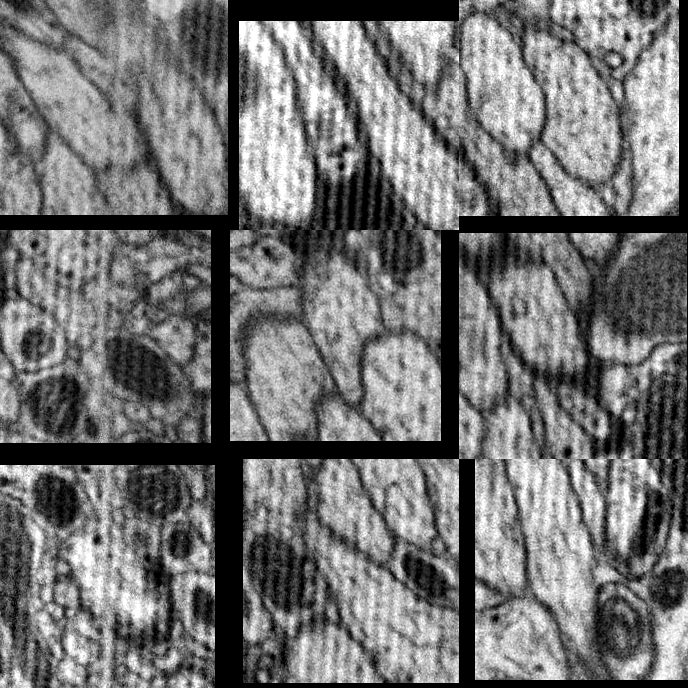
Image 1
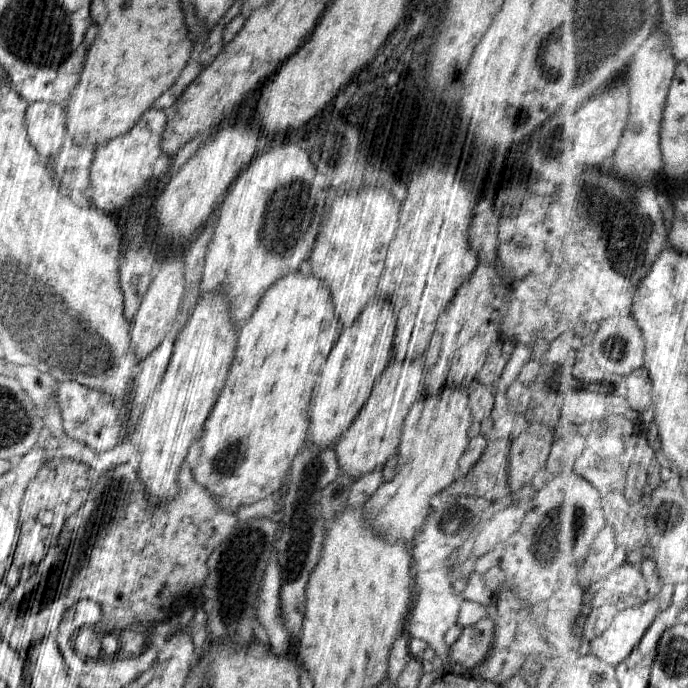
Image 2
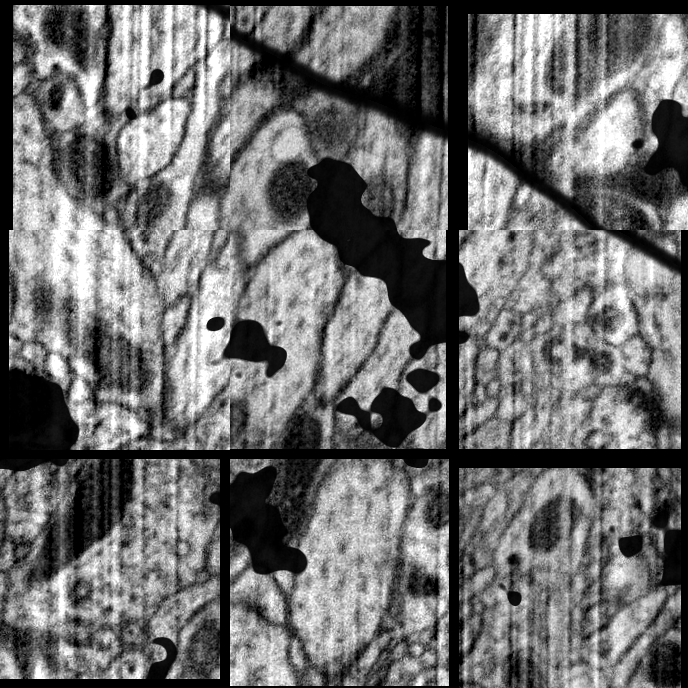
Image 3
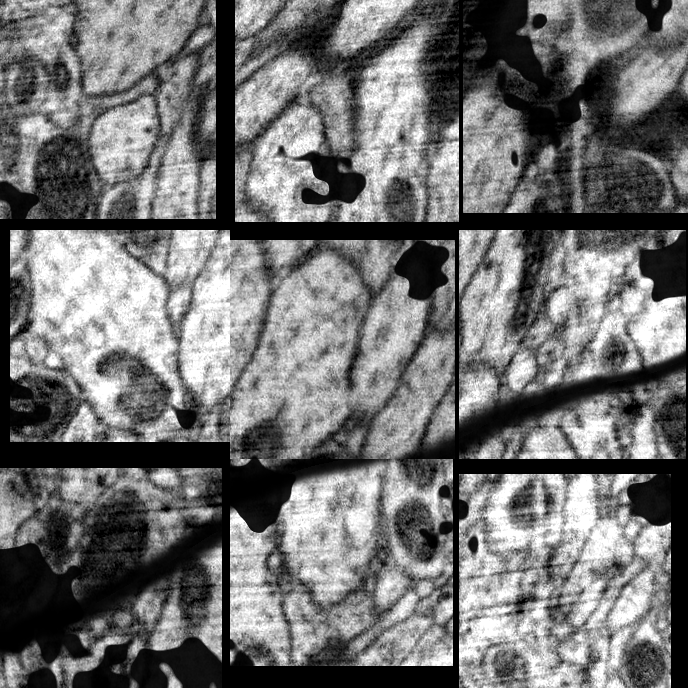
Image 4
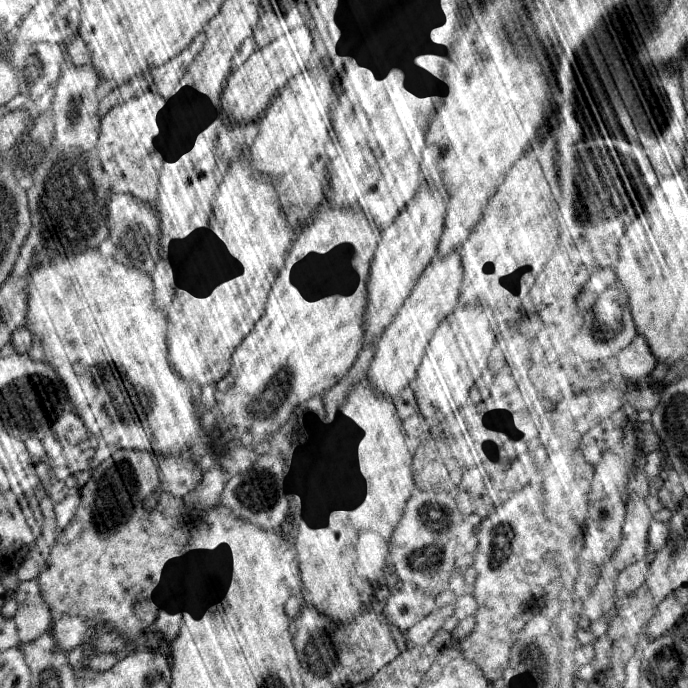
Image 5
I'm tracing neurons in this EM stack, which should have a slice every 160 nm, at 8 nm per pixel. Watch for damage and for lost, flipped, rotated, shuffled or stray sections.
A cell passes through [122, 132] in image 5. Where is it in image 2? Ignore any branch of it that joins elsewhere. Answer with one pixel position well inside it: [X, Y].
[119, 171]

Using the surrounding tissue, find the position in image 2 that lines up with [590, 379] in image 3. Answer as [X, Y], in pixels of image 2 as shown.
[591, 401]

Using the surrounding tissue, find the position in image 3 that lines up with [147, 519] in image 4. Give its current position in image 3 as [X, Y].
[135, 470]

